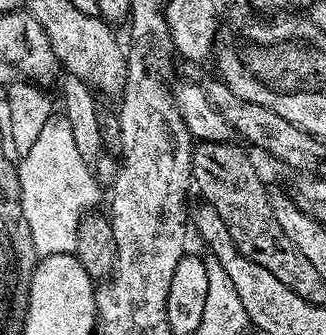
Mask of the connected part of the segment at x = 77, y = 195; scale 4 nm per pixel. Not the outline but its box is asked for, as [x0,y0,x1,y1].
[18,156,100,257]

